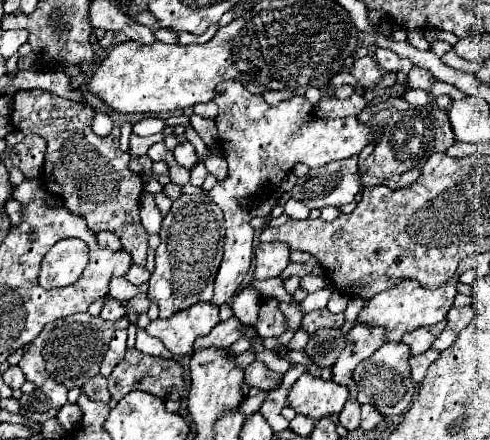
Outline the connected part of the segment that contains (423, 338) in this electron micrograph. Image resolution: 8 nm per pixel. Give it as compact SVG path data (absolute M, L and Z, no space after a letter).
M445 320L435 326L423 326L423 328L417 328L415 332L407 332L407 334L403 334L401 342L411 348L411 356L417 356L417 354L423 354L431 346L433 338L437 338L437 334L443 328L445 328Z

